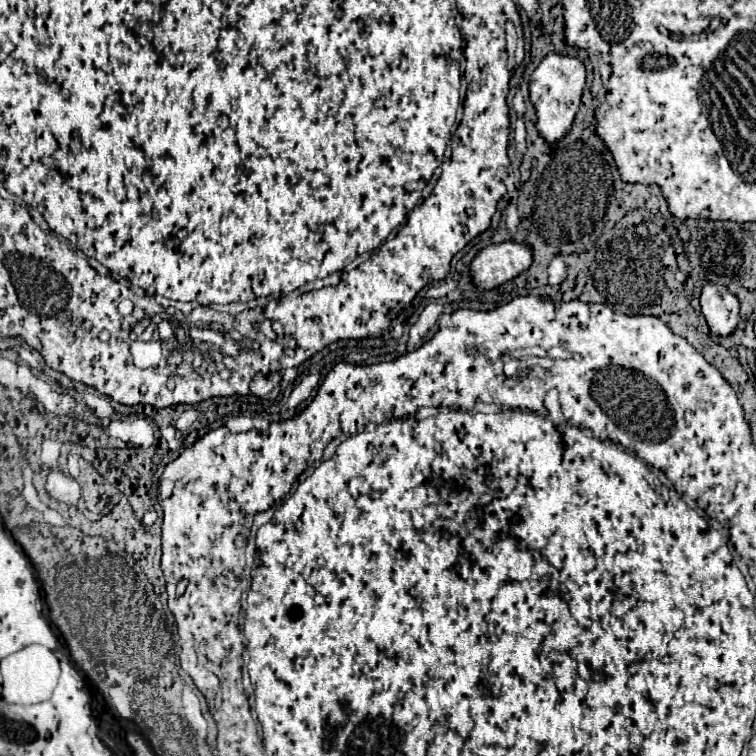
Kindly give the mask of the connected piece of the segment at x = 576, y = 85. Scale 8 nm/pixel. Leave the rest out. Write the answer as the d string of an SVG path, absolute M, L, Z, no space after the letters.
M550 52L542 58L538 68L530 76L530 100L536 108L536 116L538 116L536 128L542 138L546 138L548 142L556 142L566 136L580 108L580 96L584 84L586 84L586 68L578 58L562 56L556 52Z

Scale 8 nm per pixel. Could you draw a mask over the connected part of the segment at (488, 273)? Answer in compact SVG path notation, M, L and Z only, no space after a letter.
M508 240L502 244L486 246L472 262L470 272L474 284L492 290L504 282L514 280L532 264L532 250L526 242Z

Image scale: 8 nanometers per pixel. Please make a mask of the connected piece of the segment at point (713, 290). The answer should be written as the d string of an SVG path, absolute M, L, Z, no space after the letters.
M706 282L700 292L700 306L702 306L702 314L714 334L726 336L726 334L734 332L734 328L740 320L740 314L738 314L740 302L724 284Z

